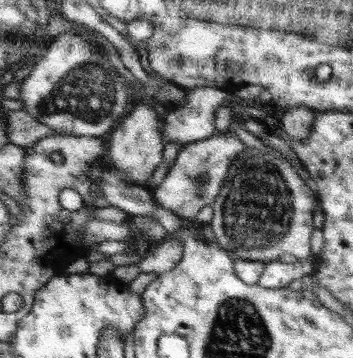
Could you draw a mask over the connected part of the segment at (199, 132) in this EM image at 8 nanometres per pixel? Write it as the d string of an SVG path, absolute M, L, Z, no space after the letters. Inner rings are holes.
M196 87L186 90L187 100L172 106L162 120L164 143L190 144L208 139L216 133L215 113L230 92L219 87Z

